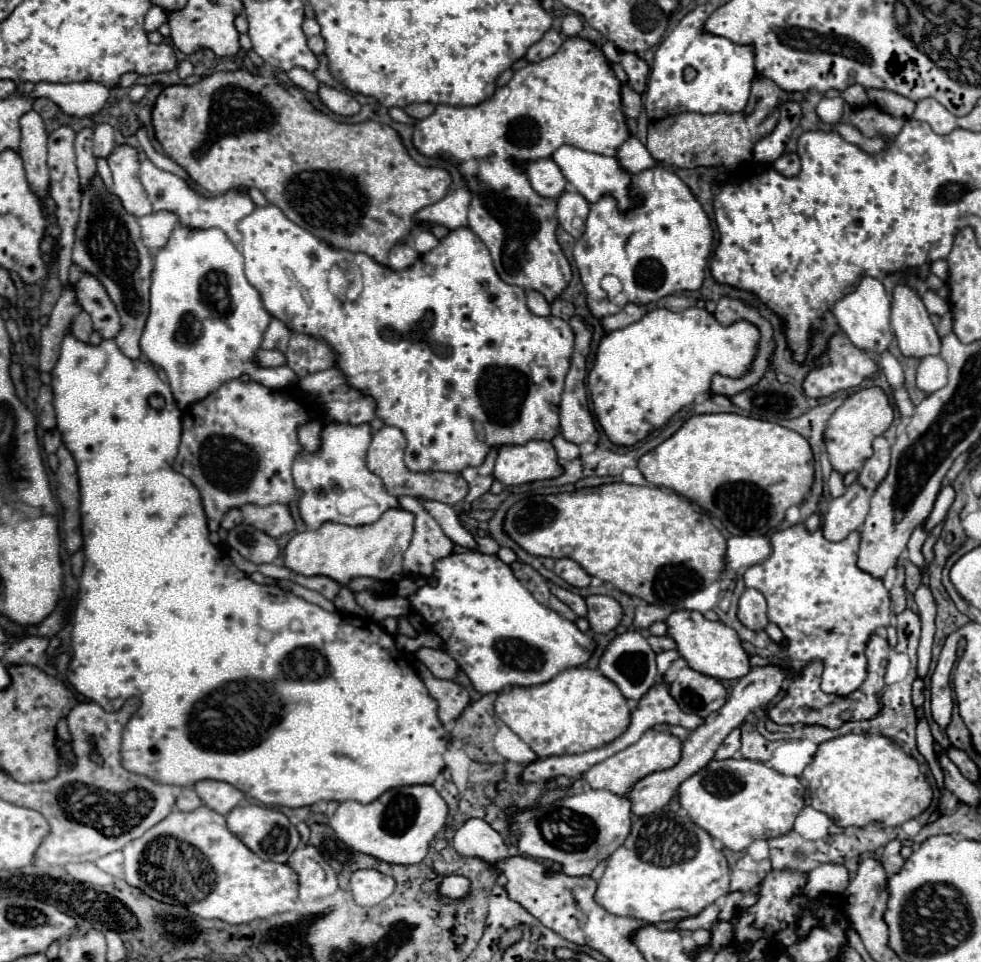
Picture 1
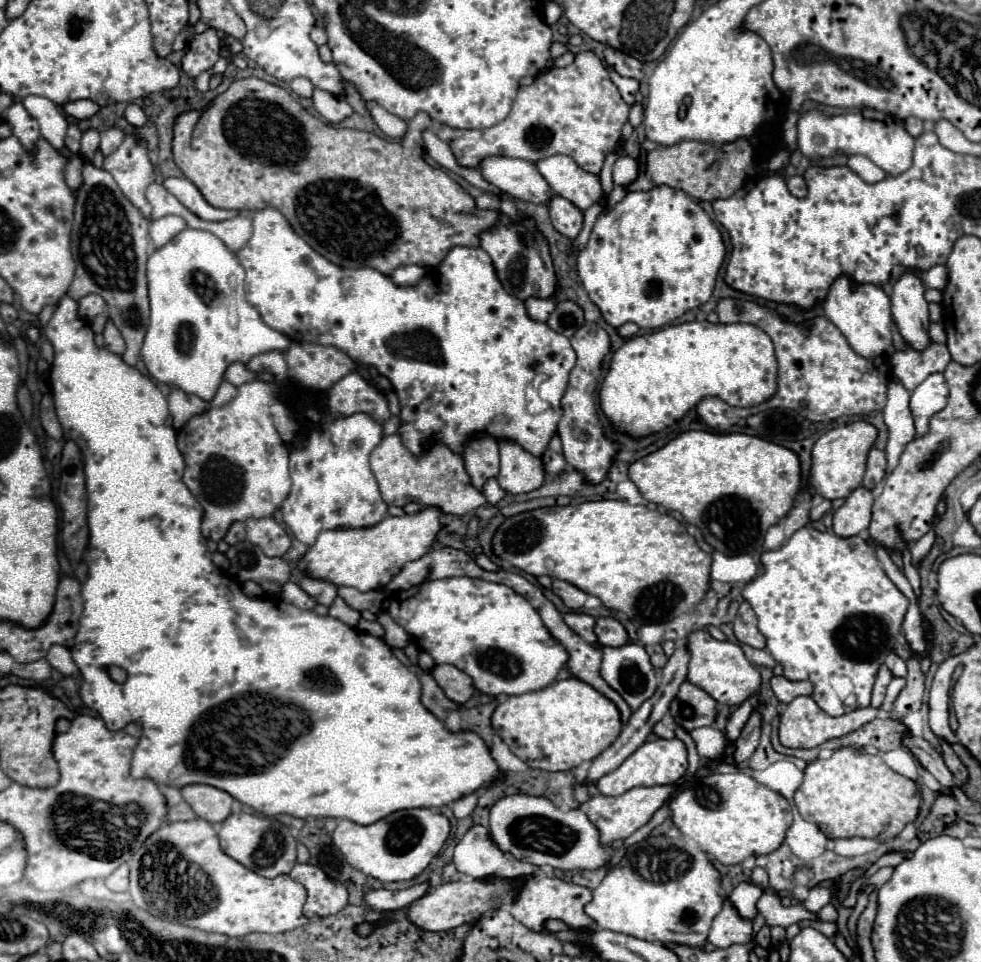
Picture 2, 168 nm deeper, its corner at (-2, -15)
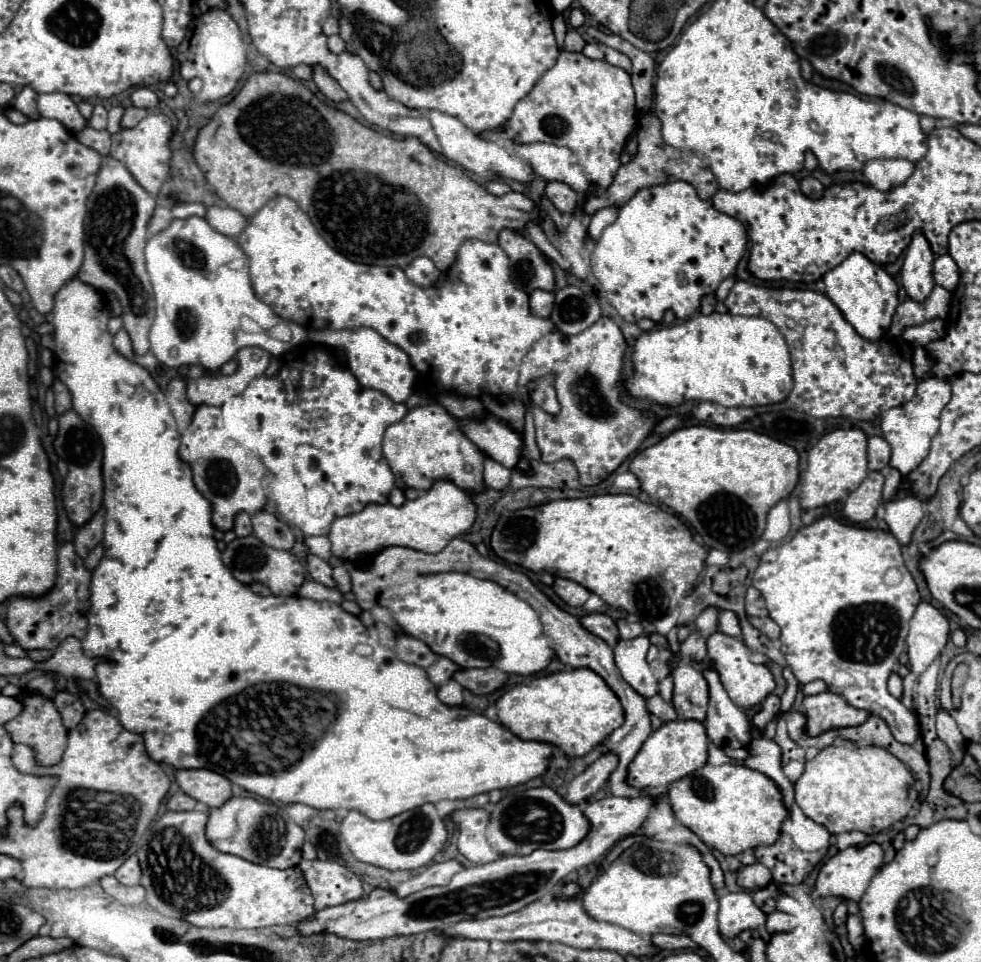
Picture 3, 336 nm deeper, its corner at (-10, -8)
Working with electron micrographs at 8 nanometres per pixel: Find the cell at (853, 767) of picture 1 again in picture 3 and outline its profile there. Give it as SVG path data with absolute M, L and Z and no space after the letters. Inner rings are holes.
M855 743L831 745L819 751L819 755L805 763L805 771L795 783L795 801L801 811L815 823L827 827L833 835L843 831L863 831L867 835L881 833L907 817L911 809L911 789L915 785L913 773L891 753L879 747L859 747Z

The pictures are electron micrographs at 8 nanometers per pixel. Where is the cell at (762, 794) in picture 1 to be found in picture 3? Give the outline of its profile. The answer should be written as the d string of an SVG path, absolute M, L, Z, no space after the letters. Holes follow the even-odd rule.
M735 763L719 767L705 765L697 769L695 773L671 783L667 799L677 821L723 855L739 855L759 845L773 845L781 833L783 821L789 817L789 811L783 805L783 793L775 789L775 781Z

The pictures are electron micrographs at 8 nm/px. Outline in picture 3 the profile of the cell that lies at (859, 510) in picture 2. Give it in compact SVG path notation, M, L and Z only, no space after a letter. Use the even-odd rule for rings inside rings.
M871 471L867 479L847 497L843 505L843 515L853 523L867 523L869 519L873 519L881 503L883 481L883 473Z

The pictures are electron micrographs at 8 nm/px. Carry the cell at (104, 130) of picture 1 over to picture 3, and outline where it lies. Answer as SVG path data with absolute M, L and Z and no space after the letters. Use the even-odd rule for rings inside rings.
M127 107L123 111L123 117L121 117L121 129L133 129L143 117L147 117L149 111L145 109L137 109L137 107Z

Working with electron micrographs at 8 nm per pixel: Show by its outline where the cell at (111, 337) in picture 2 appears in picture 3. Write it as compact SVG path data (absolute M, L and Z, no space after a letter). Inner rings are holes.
M119 329L119 331L115 333L113 345L115 345L115 349L117 349L123 357L127 357L127 359L133 359L133 357L135 357L133 345L131 345L131 339L129 339L129 333L127 333L125 329Z

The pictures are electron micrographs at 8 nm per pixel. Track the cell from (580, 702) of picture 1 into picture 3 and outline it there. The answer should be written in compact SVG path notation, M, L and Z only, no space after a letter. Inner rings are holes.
M569 669L543 675L531 683L506 690L495 703L503 727L525 741L541 741L559 747L567 759L585 757L617 727L623 725L623 707L607 683L591 669Z

